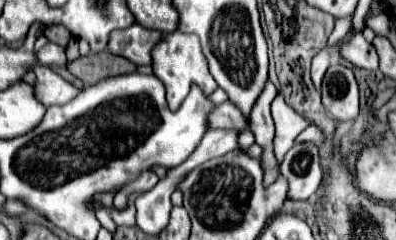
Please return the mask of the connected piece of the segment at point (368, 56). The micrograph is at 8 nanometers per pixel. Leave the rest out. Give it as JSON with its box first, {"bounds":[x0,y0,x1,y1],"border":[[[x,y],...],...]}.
{"bounds":[340,34,378,70],"border":[[[362,34],[352,38],[352,42],[348,42],[348,46],[344,46],[344,50],[340,50],[340,52],[342,52],[342,58],[346,58],[348,62],[352,62],[358,68],[378,70],[378,54],[376,54],[374,46],[364,40]]]}

